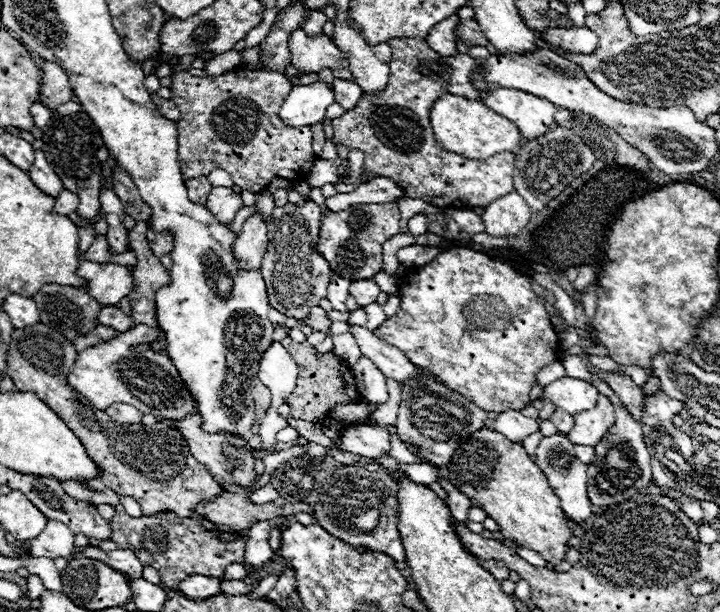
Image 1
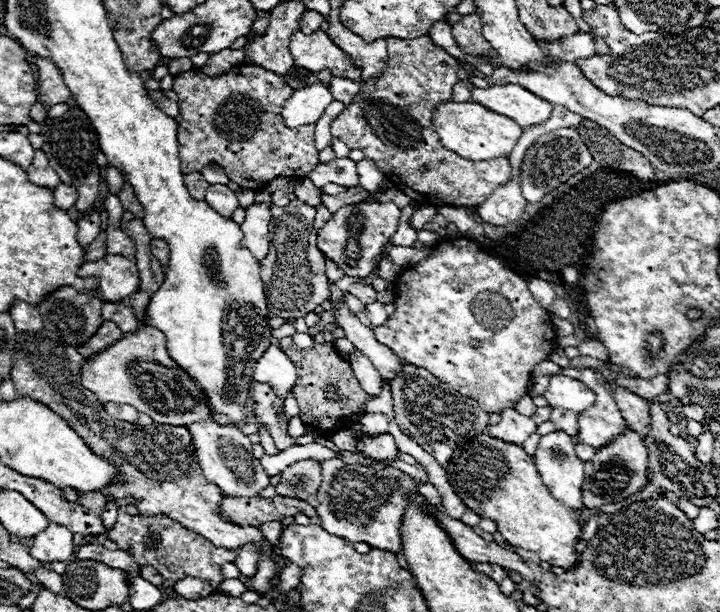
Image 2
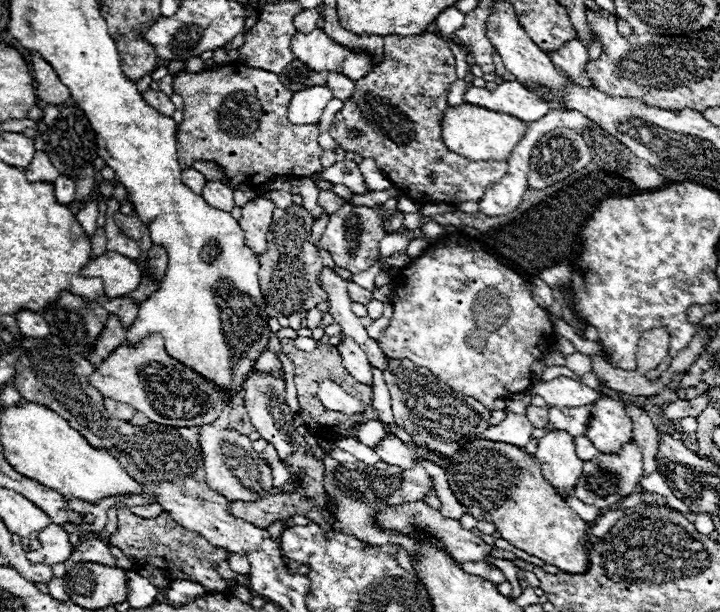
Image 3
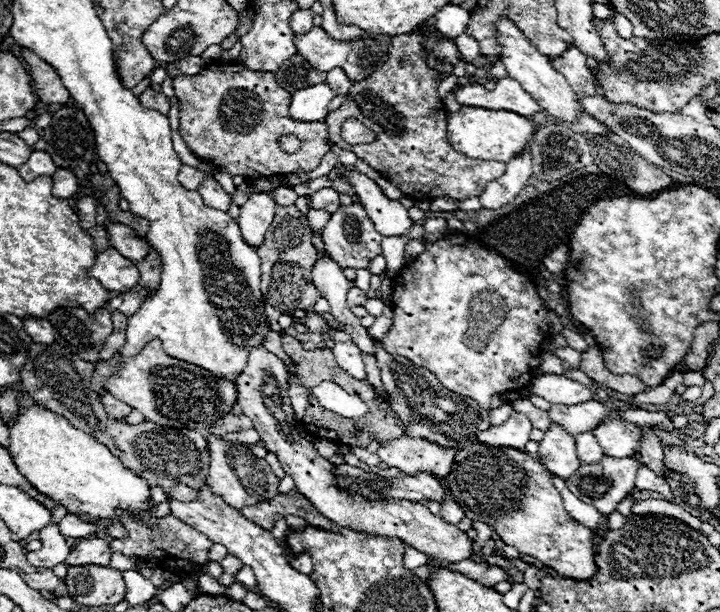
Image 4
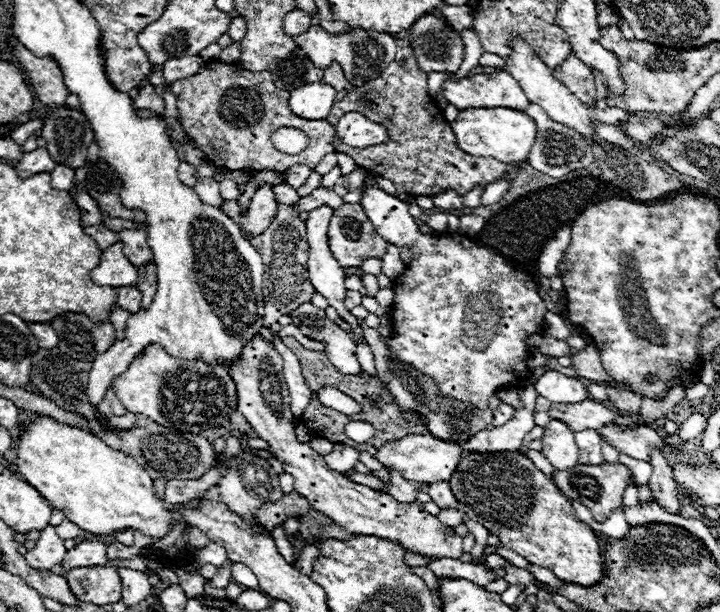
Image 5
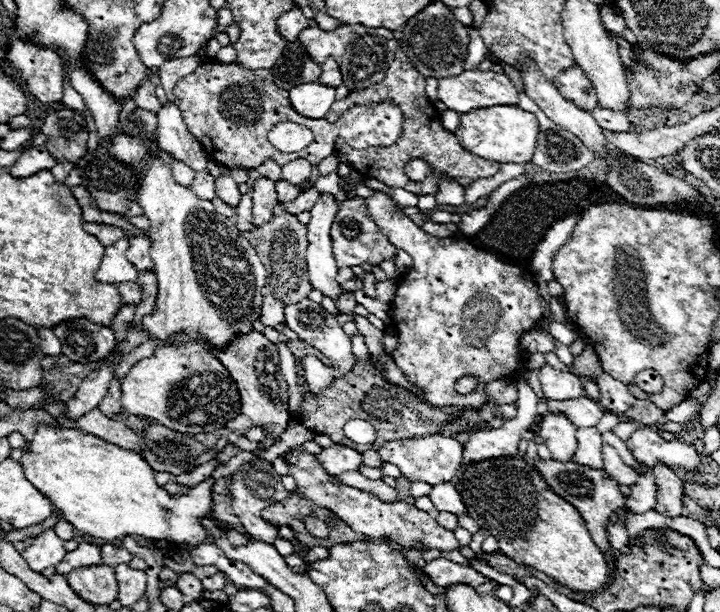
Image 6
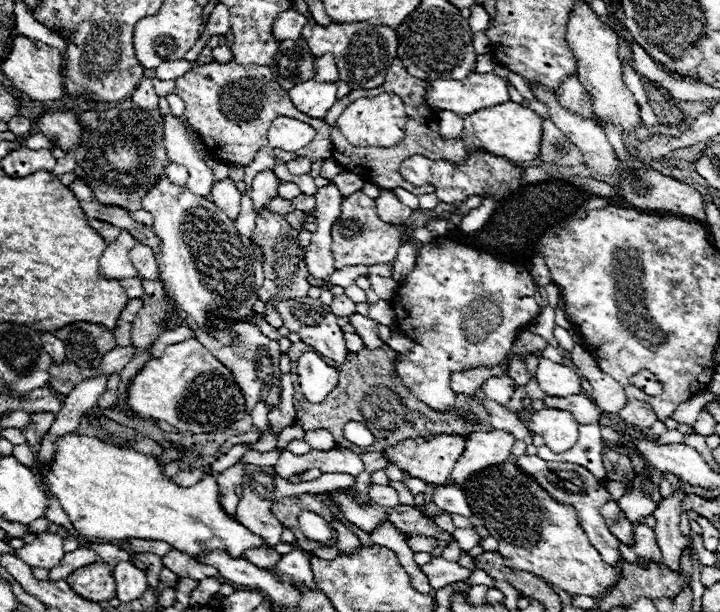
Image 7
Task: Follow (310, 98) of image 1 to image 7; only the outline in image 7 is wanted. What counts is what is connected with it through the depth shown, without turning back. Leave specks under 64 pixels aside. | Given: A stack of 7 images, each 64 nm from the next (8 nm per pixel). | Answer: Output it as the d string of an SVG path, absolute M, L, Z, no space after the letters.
M306 80L296 84L288 94L294 106L310 118L324 118L332 104L338 100L334 82Z

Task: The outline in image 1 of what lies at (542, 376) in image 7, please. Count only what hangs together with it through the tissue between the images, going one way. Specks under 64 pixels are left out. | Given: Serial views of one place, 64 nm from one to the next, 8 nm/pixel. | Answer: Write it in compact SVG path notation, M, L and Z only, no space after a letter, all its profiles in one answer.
M564 376L546 386L544 396L558 408L568 414L576 414L580 410L590 410L596 406L600 392L586 380Z

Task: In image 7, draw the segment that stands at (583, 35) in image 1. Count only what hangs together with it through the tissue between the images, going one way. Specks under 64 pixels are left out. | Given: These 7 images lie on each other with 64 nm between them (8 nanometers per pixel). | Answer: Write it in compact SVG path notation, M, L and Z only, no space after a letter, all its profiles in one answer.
M576 74L564 78L564 80L560 82L556 94L558 94L558 100L560 100L566 108L570 108L570 110L574 110L574 112L578 112L578 114L586 114L586 118L590 118L590 116L594 114L594 112L592 112L590 94L586 92L586 88L582 86L582 82L580 82L580 78L578 78Z

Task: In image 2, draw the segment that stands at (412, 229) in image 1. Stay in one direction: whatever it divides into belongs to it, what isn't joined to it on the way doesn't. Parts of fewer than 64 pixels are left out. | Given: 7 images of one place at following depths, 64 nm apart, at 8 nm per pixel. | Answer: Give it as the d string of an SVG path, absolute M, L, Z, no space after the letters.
M422 206L422 208L418 208L418 210L412 214L410 226L416 228L416 230L420 230L420 228L424 228L424 226L430 222L430 218L432 218L434 214L436 214L436 206Z

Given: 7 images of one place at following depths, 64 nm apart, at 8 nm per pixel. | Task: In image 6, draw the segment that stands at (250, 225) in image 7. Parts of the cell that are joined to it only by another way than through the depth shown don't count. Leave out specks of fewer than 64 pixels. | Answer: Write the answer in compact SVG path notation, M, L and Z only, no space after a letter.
M248 190L248 194L244 194L240 198L240 204L238 204L238 210L236 210L236 226L242 232L250 232L254 228L252 226L252 196L250 196L250 190Z

